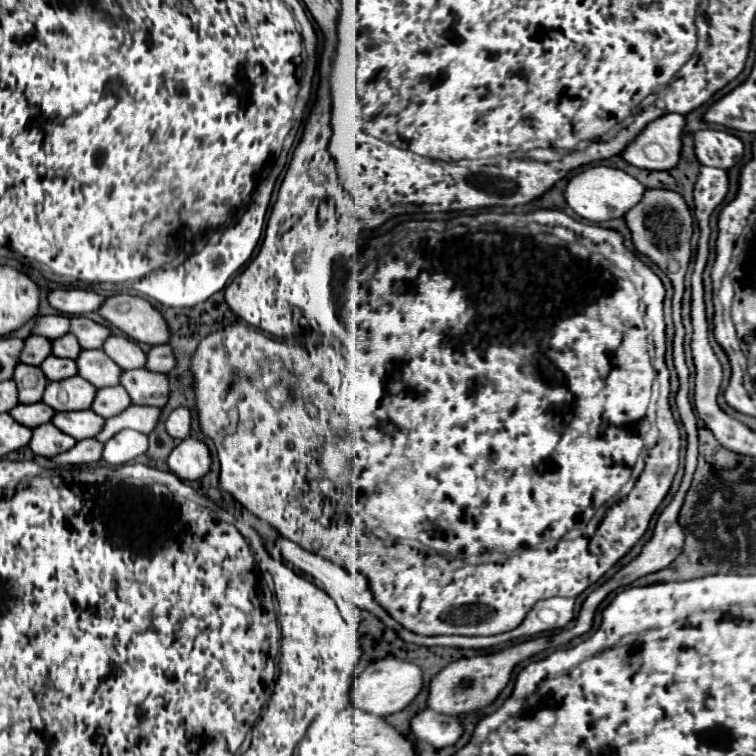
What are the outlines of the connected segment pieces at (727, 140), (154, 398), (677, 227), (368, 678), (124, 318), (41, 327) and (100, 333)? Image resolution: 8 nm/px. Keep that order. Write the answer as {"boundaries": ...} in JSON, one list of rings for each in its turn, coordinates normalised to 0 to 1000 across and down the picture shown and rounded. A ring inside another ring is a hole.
{"boundaries":[[[[925,172],[919,175],[919,204],[930,220],[967,225],[983,212],[983,188],[956,172]]],[[[194,487],[165,489],[160,497],[160,511],[165,511],[171,519],[176,534],[216,540],[224,529],[224,497],[200,492]]],[[[856,251],[851,265],[827,286],[827,294],[837,310],[840,328],[858,339],[890,373],[890,410],[901,410],[901,397],[906,386],[906,362],[914,344],[914,312],[917,288],[906,265],[888,251]]],[[[507,870],[472,889],[472,902],[464,915],[464,929],[480,942],[491,942],[496,947],[515,947],[541,934],[557,915],[557,910],[560,910],[560,889],[554,881],[528,870]]],[[[173,389],[147,392],[131,407],[131,415],[181,452],[200,458],[224,452],[224,434],[218,421],[192,394]]],[[[52,418],[49,431],[44,442],[60,444],[60,447],[81,447],[91,439],[91,421],[89,418]]],[[[112,418],[94,421],[94,439],[104,447],[110,460],[134,460],[139,447],[147,444],[147,437],[136,429],[128,429]]]]}

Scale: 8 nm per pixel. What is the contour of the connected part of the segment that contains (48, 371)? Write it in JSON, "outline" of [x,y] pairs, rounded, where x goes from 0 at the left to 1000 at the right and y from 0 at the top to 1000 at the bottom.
{"outline":[[[67,471],[54,481],[54,489],[65,503],[86,503],[94,497],[102,497],[102,479],[89,476],[89,474],[75,474]]]}

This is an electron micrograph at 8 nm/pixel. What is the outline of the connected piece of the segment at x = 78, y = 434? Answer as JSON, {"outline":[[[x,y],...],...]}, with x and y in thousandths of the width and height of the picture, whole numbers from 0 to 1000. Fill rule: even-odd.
{"outline":[[[107,542],[107,545],[75,545],[67,556],[78,569],[97,577],[99,582],[126,579],[134,571],[134,563],[139,563],[139,553],[126,548],[123,542]]]}

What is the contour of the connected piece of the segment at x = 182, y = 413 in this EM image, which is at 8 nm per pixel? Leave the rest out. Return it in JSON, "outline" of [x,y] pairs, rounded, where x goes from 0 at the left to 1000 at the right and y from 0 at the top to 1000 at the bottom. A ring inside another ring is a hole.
{"outline":[[[245,537],[229,542],[229,545],[224,548],[224,553],[218,556],[221,571],[224,571],[229,579],[237,579],[237,582],[245,582],[245,579],[253,574],[253,561],[255,561],[255,548],[253,548],[253,542],[245,540]]]}

